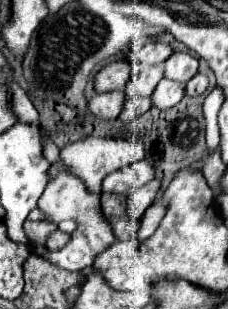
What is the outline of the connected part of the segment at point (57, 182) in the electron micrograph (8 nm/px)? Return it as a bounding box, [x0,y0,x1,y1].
[40,173,116,271]

